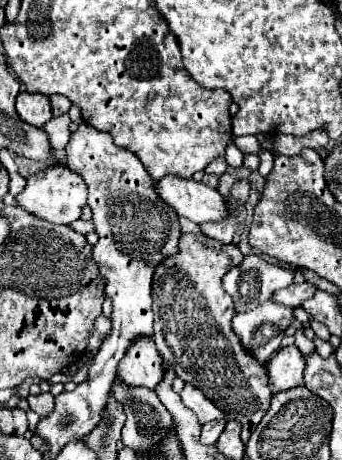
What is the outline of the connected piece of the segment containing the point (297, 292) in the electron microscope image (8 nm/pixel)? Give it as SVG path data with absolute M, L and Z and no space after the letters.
M300 283L300 285L290 285L290 287L282 289L282 291L276 291L276 293L272 295L272 299L274 299L276 303L284 305L284 307L294 309L294 307L302 305L302 301L310 299L310 295L314 295L314 291L316 291L314 285Z

